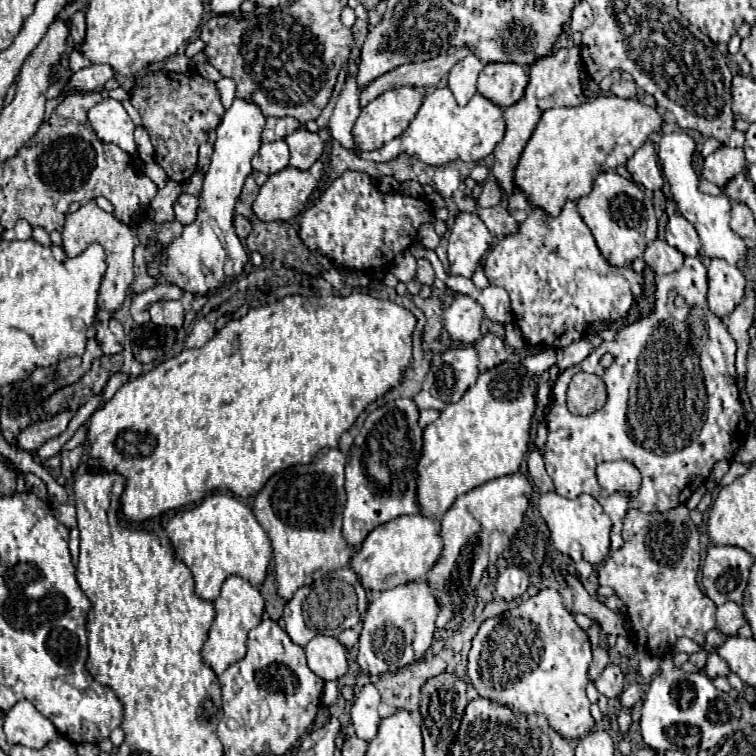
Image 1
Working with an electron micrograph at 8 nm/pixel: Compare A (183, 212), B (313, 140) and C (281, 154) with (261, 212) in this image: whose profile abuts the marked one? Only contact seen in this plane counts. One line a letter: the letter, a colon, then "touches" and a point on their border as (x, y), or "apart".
A: apart
B: touches (303, 169)
C: touches (279, 170)

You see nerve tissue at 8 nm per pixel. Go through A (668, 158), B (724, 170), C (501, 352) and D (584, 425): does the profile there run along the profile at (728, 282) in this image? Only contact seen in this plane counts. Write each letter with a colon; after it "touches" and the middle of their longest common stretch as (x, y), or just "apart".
A: touches (723, 260)
B: apart
C: apart
D: touches (706, 295)

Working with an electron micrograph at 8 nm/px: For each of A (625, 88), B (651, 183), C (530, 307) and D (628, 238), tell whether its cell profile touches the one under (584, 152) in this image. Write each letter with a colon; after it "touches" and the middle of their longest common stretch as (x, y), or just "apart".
A: touches (624, 97)
B: touches (635, 151)
C: touches (560, 208)
D: touches (593, 182)

